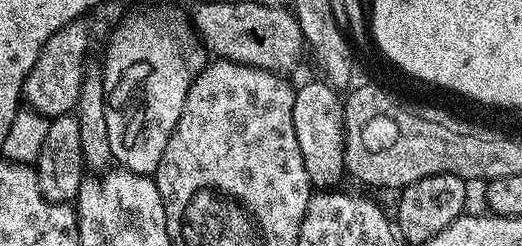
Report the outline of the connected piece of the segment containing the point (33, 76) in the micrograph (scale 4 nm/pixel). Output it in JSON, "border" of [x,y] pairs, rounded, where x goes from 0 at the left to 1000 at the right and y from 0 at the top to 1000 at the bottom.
{"border":[[[140,89],[128,98],[119,122],[111,122],[111,138],[103,138],[88,171],[88,187],[80,203],[80,220],[73,236],[73,252],[65,252],[65,268],[57,285],[57,301],[46,337],[44,419],[52,427],[63,455],[80,463],[94,480],[103,472],[132,467],[144,443],[149,398],[153,394],[153,354],[161,329],[165,264],[161,240],[169,228],[169,114],[161,89]]]}

